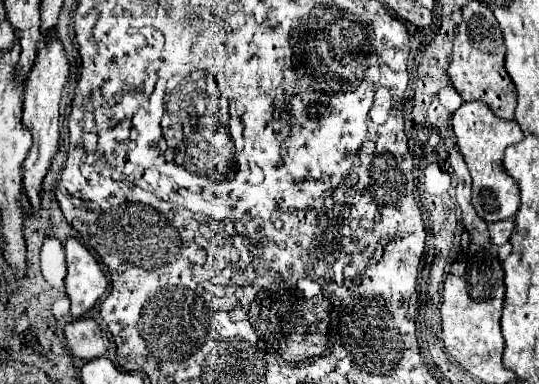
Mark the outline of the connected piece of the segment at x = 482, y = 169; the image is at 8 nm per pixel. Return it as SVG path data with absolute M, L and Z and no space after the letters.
M463 102L451 118L453 132L457 136L457 146L469 166L473 178L473 208L485 222L497 222L513 218L519 208L519 188L515 180L503 170L501 158L507 146L521 142L523 132L515 120L503 120L491 112L485 102Z

